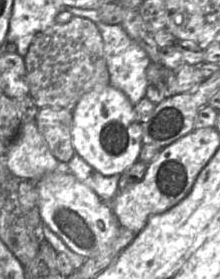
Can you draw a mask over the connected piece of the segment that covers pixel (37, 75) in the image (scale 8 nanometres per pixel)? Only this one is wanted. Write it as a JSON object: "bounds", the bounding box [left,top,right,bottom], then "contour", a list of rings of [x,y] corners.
{"bounds":[24,16,110,111],"contour":[[[73,16],[67,23],[55,23],[38,33],[24,57],[24,62],[29,84],[29,95],[38,108],[53,107],[72,111],[85,93],[98,85],[110,84],[101,33],[96,24],[87,18]]]}

